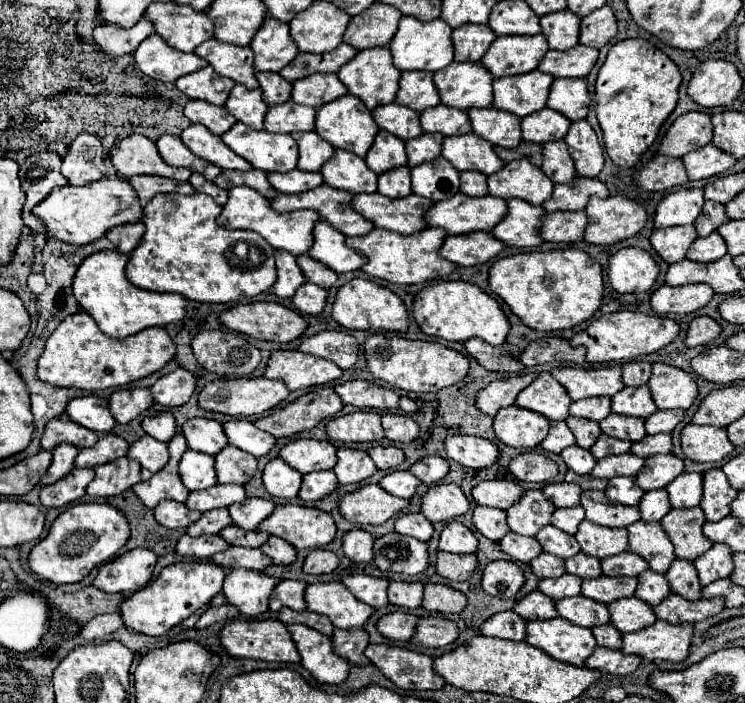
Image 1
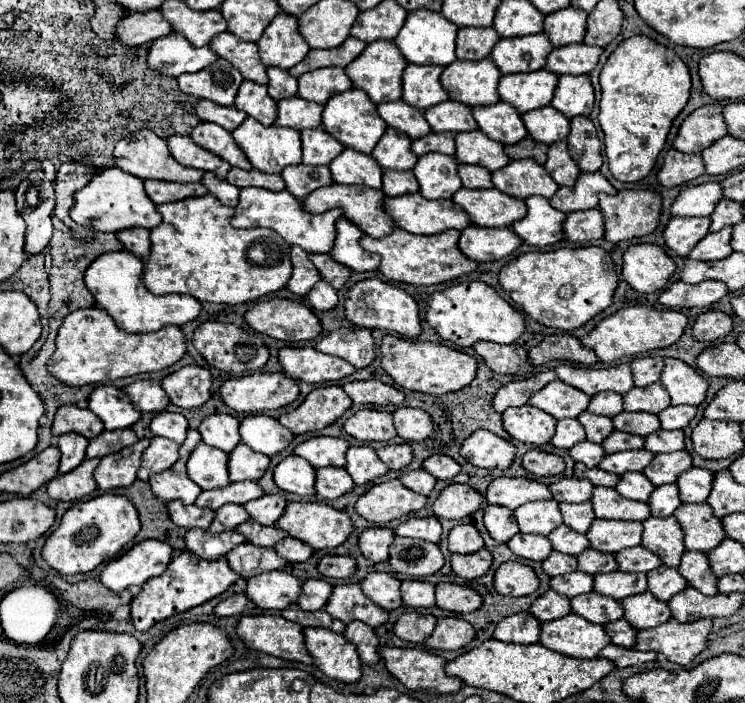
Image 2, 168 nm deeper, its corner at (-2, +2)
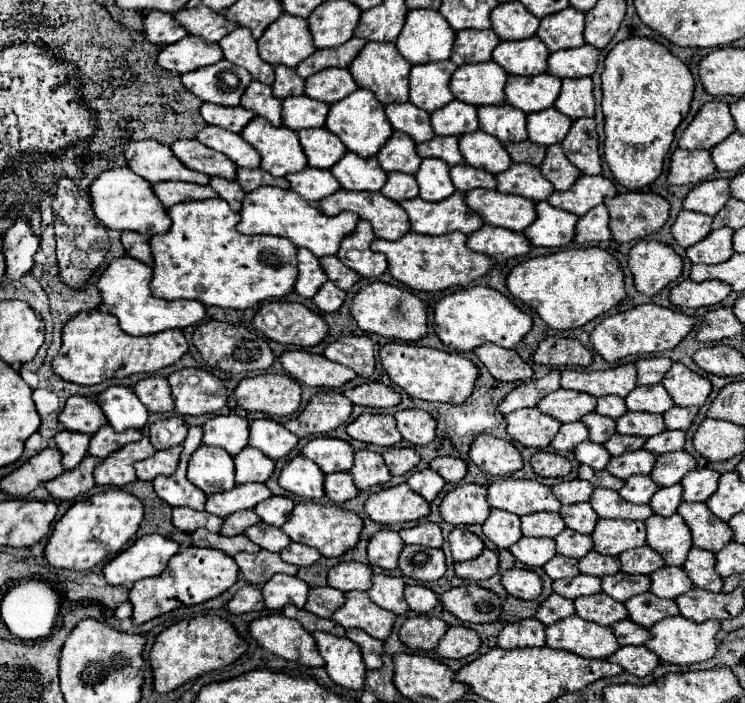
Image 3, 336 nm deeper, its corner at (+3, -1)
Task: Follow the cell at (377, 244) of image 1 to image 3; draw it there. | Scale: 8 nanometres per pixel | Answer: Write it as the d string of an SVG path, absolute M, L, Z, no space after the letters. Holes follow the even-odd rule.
M406 233L398 241L374 239L370 249L384 253L388 259L388 273L412 291L442 291L448 287L468 285L494 265L490 257L474 253L466 247L464 233L446 233L438 237Z

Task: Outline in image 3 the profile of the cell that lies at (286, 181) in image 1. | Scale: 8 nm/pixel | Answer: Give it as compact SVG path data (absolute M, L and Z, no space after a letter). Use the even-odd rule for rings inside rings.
M306 167L298 173L290 173L286 175L286 179L290 183L290 189L310 203L318 203L320 199L340 189L340 183L332 177L330 171L316 171L312 167Z

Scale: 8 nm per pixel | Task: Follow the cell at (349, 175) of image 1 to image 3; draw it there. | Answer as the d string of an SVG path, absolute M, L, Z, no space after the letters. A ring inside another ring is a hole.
M348 151L330 171L344 189L380 191L386 183L386 173L374 157L364 159L352 151Z

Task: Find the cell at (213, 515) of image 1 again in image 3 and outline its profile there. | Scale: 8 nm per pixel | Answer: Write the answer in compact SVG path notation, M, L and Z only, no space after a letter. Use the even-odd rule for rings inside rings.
M246 509L246 511L236 511L228 517L224 517L224 525L220 529L222 535L240 535L246 527L250 525L256 525L260 523L260 517L254 515L252 509Z

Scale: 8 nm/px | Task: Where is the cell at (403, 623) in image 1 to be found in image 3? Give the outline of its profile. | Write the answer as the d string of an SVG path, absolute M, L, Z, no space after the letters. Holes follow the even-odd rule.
M418 615L404 621L404 625L398 631L398 637L404 645L408 645L414 651L432 651L448 625L438 617Z

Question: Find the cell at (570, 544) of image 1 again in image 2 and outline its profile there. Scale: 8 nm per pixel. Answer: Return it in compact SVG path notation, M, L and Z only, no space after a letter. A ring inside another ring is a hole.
M559 526L557 530L553 530L549 536L547 536L553 544L553 550L557 552L563 552L563 554L573 554L573 556L579 556L583 550L589 548L589 540L585 534L579 534L575 530L571 530L569 526Z

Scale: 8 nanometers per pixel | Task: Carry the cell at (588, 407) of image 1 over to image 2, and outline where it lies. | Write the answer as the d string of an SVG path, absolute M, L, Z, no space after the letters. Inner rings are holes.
M603 392L603 394L597 394L593 396L589 408L589 412L593 414L601 414L601 416L617 416L619 412L623 412L623 396L617 394L617 392Z

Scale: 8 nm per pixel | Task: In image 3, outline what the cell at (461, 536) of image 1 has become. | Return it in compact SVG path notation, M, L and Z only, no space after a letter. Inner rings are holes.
M456 527L450 535L448 535L448 543L450 543L450 551L454 561L468 561L474 559L482 553L484 543L470 531L466 531L464 527Z

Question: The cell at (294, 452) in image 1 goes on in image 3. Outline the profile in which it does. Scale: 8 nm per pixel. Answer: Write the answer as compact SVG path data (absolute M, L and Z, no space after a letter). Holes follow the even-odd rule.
M318 437L306 443L306 447L302 449L302 455L314 461L324 473L336 473L336 471L350 471L354 449L350 447L348 441Z

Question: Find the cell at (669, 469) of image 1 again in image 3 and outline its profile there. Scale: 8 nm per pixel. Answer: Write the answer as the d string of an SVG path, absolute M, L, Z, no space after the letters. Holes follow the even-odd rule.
M686 451L658 455L658 461L650 473L652 481L660 487L670 487L682 481L682 477L696 469L696 459Z

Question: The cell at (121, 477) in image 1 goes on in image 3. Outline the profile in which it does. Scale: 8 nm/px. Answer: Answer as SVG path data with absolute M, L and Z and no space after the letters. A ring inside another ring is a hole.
M148 437L140 439L138 443L128 443L116 453L108 455L96 469L94 469L94 481L96 485L110 485L122 489L124 485L136 481L134 463L140 459L146 459L154 455L154 447L148 441Z

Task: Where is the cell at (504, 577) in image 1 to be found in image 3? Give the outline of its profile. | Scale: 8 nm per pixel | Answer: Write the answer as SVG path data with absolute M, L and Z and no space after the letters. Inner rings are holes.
M508 569L502 575L502 587L518 599L536 599L542 593L542 581L532 569Z

